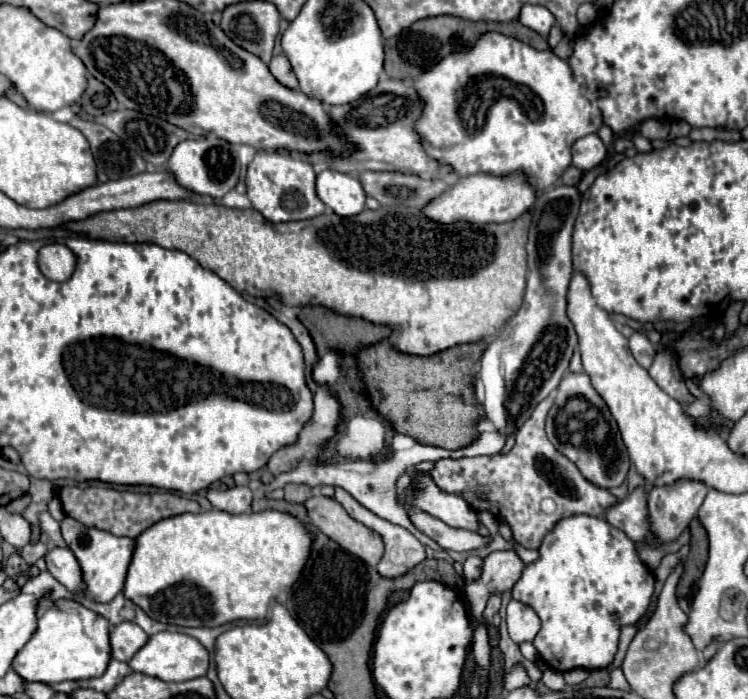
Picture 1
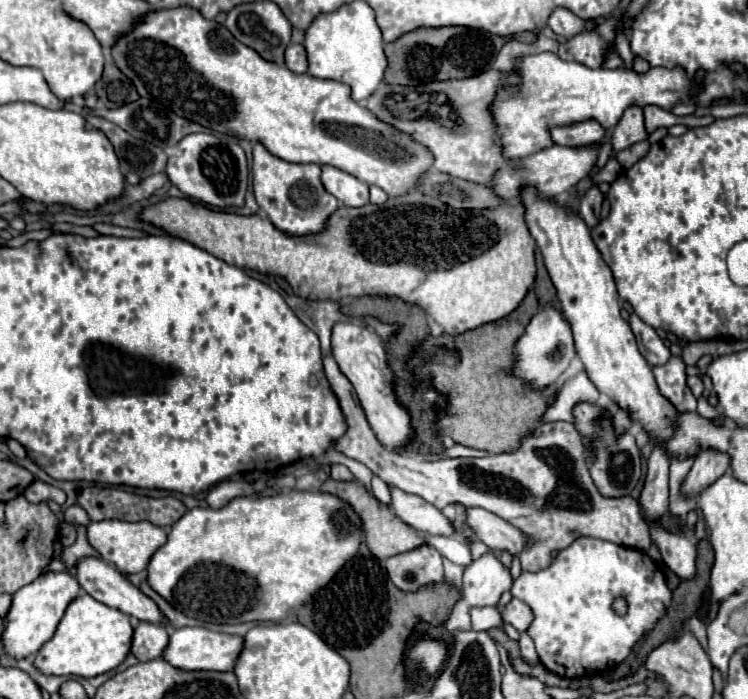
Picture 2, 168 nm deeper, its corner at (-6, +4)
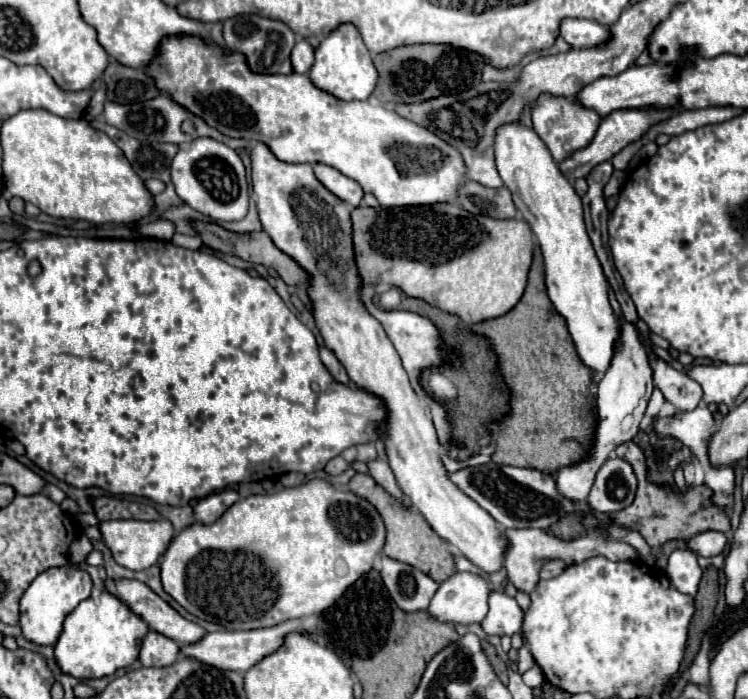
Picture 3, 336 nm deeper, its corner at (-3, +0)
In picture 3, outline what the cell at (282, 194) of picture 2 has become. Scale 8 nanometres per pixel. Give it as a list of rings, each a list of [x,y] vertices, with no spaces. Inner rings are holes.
[[[263,142],[253,146],[251,166],[251,186],[263,230],[271,236],[273,244],[291,256],[309,276],[307,296],[325,346],[335,352],[355,386],[361,386],[387,402],[389,418],[385,422],[387,432],[383,440],[399,488],[413,508],[425,516],[431,528],[457,546],[463,556],[485,572],[501,570],[509,546],[505,530],[487,510],[451,482],[449,472],[439,458],[441,444],[433,420],[411,388],[401,358],[381,328],[381,322],[375,320],[361,302],[363,278],[359,276],[353,252],[351,206],[331,194],[315,178],[311,164],[283,162]]]

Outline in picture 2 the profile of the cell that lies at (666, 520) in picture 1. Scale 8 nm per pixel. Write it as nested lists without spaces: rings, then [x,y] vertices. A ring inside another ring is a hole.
[[[702,450],[696,460],[692,470],[688,472],[686,480],[680,486],[680,492],[684,496],[698,496],[704,488],[714,484],[724,472],[728,472],[730,460],[722,452],[716,450]]]

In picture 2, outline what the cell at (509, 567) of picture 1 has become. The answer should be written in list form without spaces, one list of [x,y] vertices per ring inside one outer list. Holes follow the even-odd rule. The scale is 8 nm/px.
[[[482,554],[464,570],[462,596],[468,606],[496,606],[512,584],[510,570],[494,554]]]

